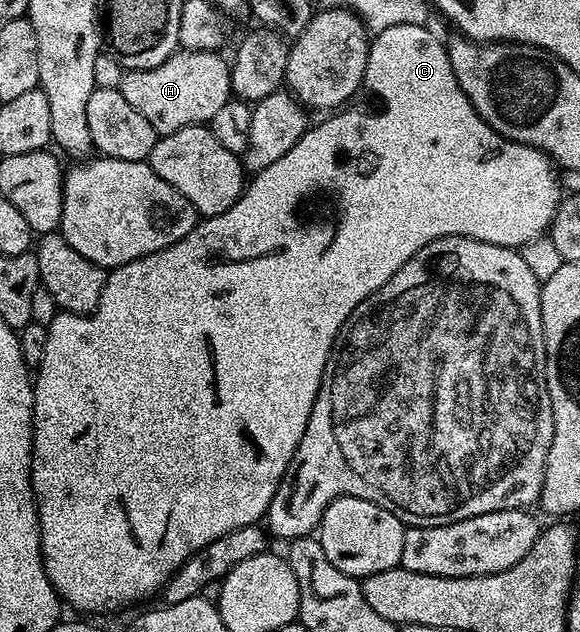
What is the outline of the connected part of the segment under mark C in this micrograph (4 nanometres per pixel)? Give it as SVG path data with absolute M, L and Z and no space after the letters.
M396 24L392 28L379 30L373 35L368 52L364 86L367 91L370 89L382 101L382 110L342 108L323 117L326 118L323 122L315 121L310 129L304 132L304 136L300 136L300 140L296 140L296 144L292 144L292 148L288 148L288 152L284 152L284 156L280 156L280 160L268 164L268 168L257 171L251 177L254 179L251 182L249 179L245 183L241 196L236 200L236 204L232 204L232 208L228 208L228 212L220 212L211 218L202 218L198 225L192 228L192 232L188 232L188 236L184 236L184 240L176 240L176 244L172 244L160 252L152 252L148 256L140 256L140 260L132 260L123 266L113 267L106 275L100 304L92 313L67 314L60 312L46 327L48 341L44 348L44 360L40 360L32 378L34 384L34 463L30 469L30 479L38 504L38 523L42 537L44 568L48 572L48 580L52 584L52 588L67 607L75 606L76 609L86 613L83 615L94 616L90 614L106 614L109 610L122 610L125 606L140 601L141 598L150 598L153 594L155 597L174 575L174 571L179 570L193 554L200 552L200 548L212 544L212 540L220 540L220 536L226 535L227 532L245 526L259 525L265 519L266 509L272 504L272 496L276 496L276 488L286 474L286 469L290 467L292 456L304 436L304 428L308 428L308 416L312 416L312 408L316 404L316 396L320 392L320 384L324 376L324 368L328 364L330 349L344 320L348 320L348 316L352 316L356 304L368 300L368 296L372 296L381 286L388 284L388 280L392 280L392 276L396 276L396 272L400 272L400 268L404 264L408 264L408 260L412 260L412 256L416 256L416 252L420 252L420 248L424 248L424 244L444 236L464 236L497 246L521 248L529 242L543 237L549 231L552 220L558 211L558 204L564 197L564 190L558 187L559 171L556 169L555 163L549 154L545 154L535 146L520 144L516 140L506 138L500 132L496 132L478 115L476 108L472 108L468 96L464 96L464 88L460 88L460 84L456 80L456 72L452 72L452 64L446 51L447 43L441 42L430 29L429 25Z

